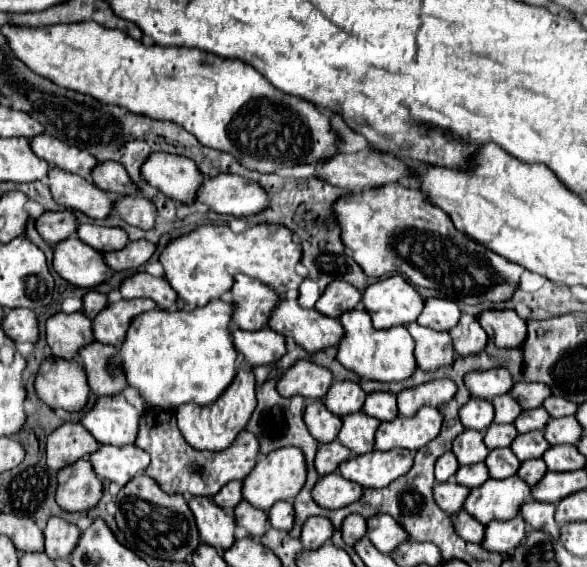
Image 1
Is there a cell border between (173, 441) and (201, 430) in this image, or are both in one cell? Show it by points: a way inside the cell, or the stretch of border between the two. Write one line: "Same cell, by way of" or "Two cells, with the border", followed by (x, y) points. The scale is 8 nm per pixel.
Two cells, with the border (174, 411), (179, 430), (185, 437), (186, 443), (189, 443), (190, 447), (196, 448), (198, 451), (224, 451), (246, 429)

